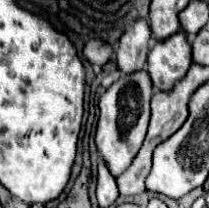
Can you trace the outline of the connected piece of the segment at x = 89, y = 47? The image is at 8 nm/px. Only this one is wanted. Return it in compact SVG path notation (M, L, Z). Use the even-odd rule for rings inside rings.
M91 39L85 43L83 47L83 57L91 63L91 65L105 65L109 61L111 55L111 45L103 43L101 39Z

